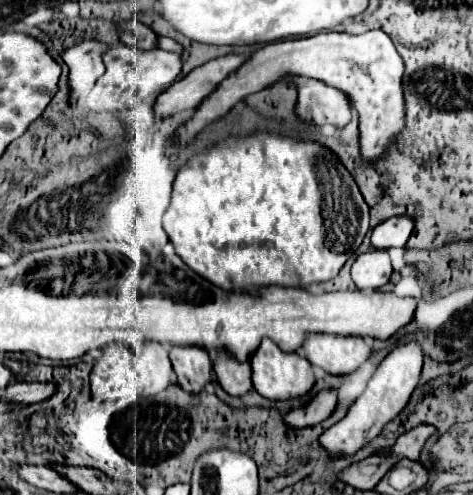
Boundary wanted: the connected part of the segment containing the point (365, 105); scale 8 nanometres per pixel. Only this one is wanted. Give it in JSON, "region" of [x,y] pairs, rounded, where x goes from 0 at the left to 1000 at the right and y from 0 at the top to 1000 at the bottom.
{"region":[[[780,61],[772,69],[734,69],[734,65],[679,65],[653,77],[598,81],[564,89],[535,105],[522,125],[514,125],[488,154],[480,154],[455,186],[446,186],[408,234],[370,263],[366,283],[383,295],[395,295],[412,275],[446,246],[471,238],[501,206],[518,194],[552,186],[603,154],[645,154],[679,162],[712,182],[721,182],[742,214],[759,230],[759,291],[763,323],[797,327],[810,323],[822,295],[856,259],[856,198],[852,198],[852,121],[839,109],[827,77],[805,61]]]}

